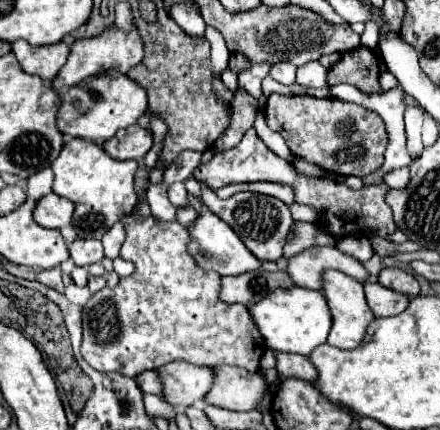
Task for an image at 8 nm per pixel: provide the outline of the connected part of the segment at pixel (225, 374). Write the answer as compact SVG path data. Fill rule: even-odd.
M215 366L211 370L215 376L213 386L203 402L233 412L247 412L257 406L265 390L261 372L249 374L237 366Z

